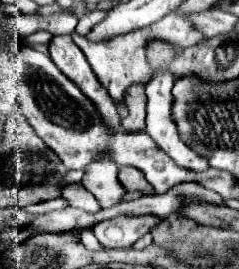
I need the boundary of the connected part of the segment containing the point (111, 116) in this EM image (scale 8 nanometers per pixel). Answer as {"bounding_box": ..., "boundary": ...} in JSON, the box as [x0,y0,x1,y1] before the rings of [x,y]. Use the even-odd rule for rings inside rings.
{"bounding_box":[49,34,119,128],"boundary":[[[71,34],[53,36],[53,40],[49,42],[49,56],[57,64],[57,68],[67,78],[71,78],[81,88],[81,92],[85,96],[89,96],[89,100],[95,102],[99,114],[103,116],[103,122],[111,128],[117,128],[119,114],[117,114],[115,102],[111,100],[111,96],[107,96],[107,92],[103,92],[103,88],[101,88],[99,80],[95,78],[95,74],[91,72],[83,52],[71,40]]]}

